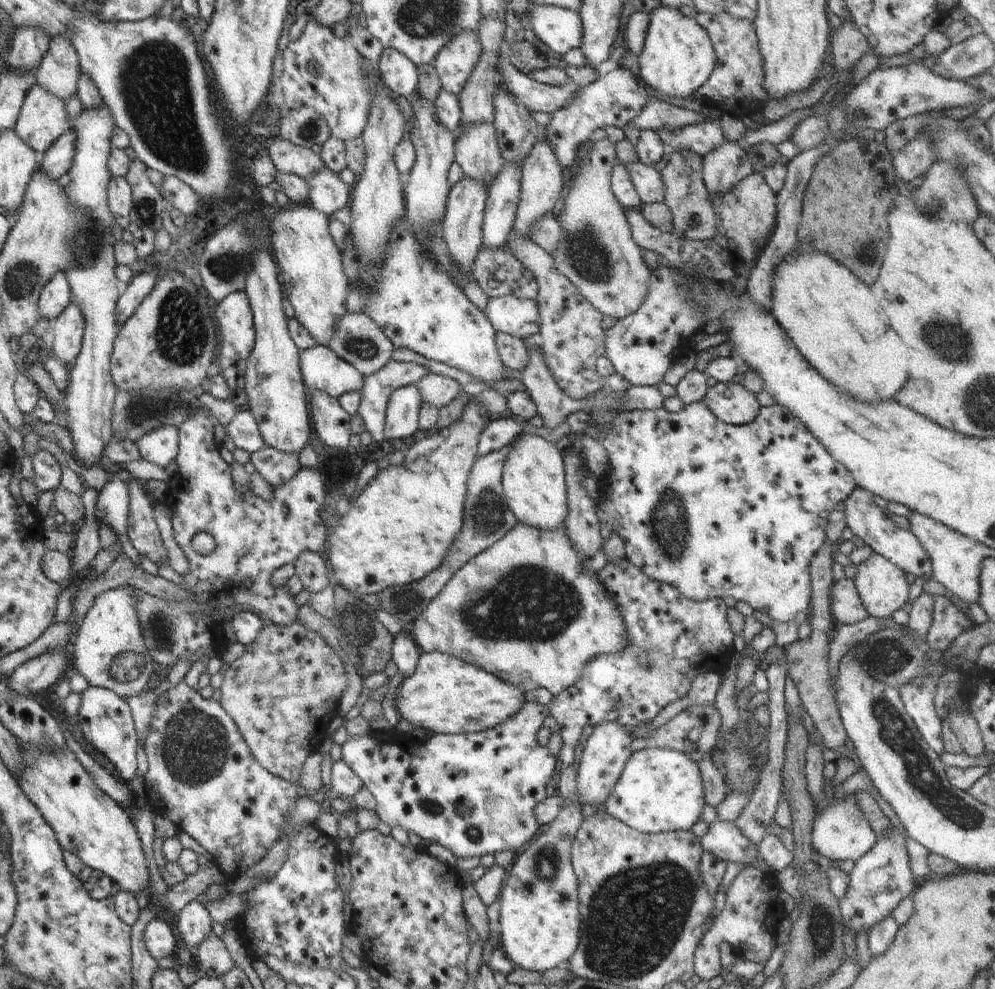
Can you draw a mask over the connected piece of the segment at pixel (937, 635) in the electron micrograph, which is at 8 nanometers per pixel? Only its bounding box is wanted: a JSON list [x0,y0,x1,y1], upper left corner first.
[925,597,976,652]

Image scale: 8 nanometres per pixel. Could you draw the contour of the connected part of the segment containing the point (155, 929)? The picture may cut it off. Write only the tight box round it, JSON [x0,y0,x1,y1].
[142,919,177,960]

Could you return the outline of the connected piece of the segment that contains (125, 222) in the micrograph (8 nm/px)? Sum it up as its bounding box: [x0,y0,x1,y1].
[107,177,133,228]

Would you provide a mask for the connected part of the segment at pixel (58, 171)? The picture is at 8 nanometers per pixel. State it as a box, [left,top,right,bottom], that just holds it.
[39,132,75,180]

